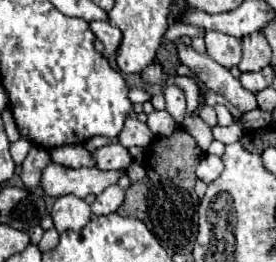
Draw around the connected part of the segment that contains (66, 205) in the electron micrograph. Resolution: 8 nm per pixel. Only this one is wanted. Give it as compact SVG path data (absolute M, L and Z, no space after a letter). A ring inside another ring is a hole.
M63 195L55 201L51 217L53 217L55 229L59 233L69 231L69 229L79 233L79 231L85 229L85 225L91 219L91 207L75 195Z

